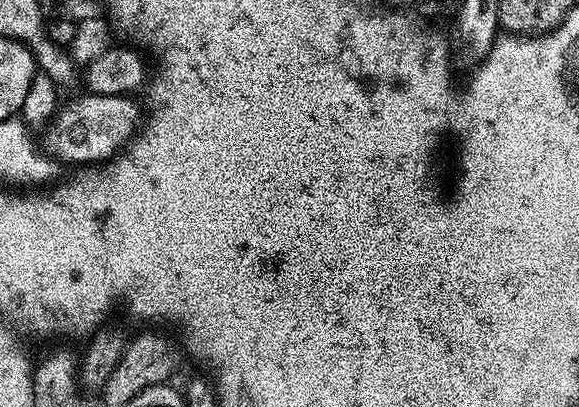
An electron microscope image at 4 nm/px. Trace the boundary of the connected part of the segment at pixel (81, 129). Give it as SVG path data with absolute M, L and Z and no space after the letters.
M82 93L71 103L63 102L45 124L41 143L45 154L59 164L78 163L74 165L96 165L113 158L130 141L140 123L139 104L137 107L132 100L124 95Z

